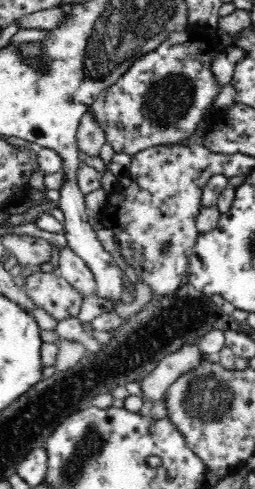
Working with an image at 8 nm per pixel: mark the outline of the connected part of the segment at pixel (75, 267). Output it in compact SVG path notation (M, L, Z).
M61 248L59 250L59 265L57 273L64 277L77 292L83 295L96 293L96 281L93 272L87 264L71 248Z

